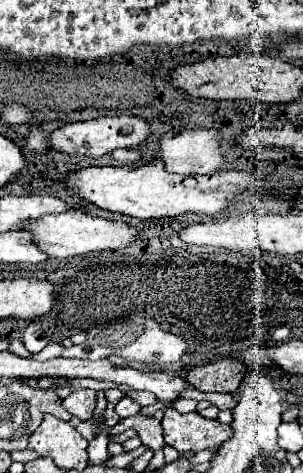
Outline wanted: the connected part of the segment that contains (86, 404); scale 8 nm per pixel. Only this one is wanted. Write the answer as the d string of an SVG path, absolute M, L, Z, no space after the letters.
M92 389L74 391L62 399L62 407L74 417L78 417L80 421L92 419L92 411L96 407L96 391Z

